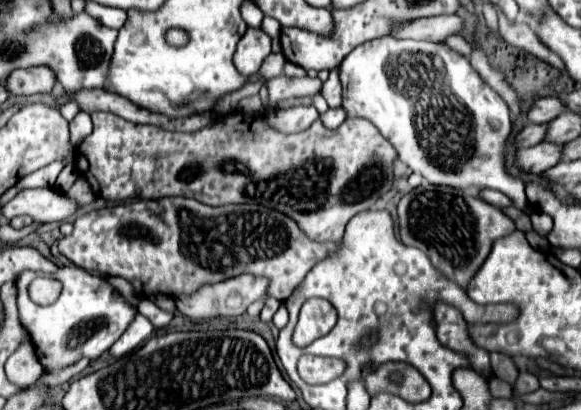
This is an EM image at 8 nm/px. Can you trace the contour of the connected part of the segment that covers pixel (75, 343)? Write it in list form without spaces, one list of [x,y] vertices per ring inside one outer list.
[[[73,264],[61,266],[51,278],[57,278],[63,282],[61,296],[51,306],[37,306],[29,298],[29,284],[37,276],[49,276],[43,272],[25,270],[17,276],[17,308],[19,308],[19,320],[23,328],[29,332],[31,342],[35,346],[35,354],[43,366],[45,372],[55,372],[61,368],[67,368],[81,358],[95,360],[105,350],[111,348],[111,344],[125,332],[125,328],[131,324],[131,320],[137,314],[137,308],[125,302],[125,298],[113,290],[99,274],[89,274]]]

